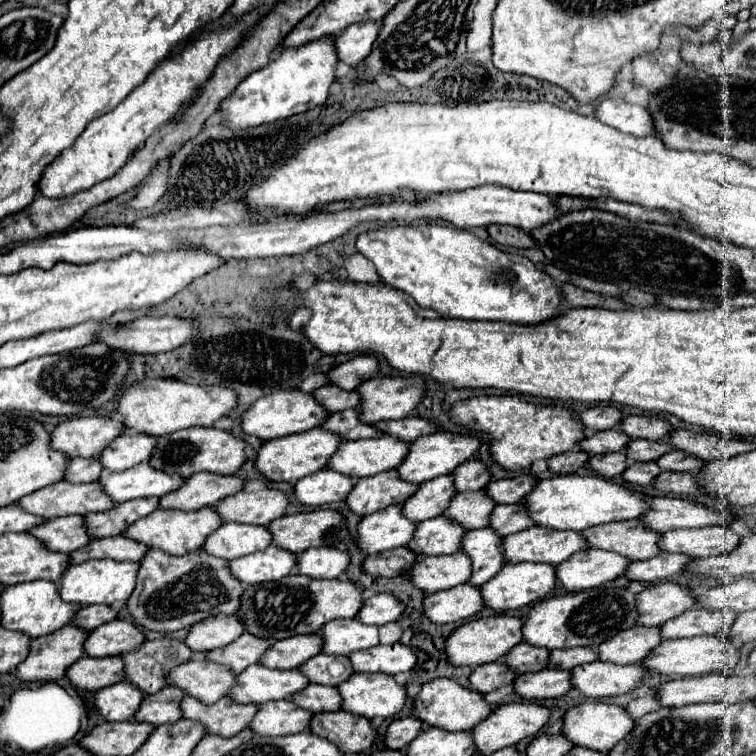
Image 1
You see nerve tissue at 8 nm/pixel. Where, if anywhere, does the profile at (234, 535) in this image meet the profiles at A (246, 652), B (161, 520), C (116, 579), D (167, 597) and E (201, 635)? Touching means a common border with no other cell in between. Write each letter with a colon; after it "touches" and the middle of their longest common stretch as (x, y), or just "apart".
A: apart
B: touches (210, 534)
C: apart
D: touches (215, 555)
E: apart

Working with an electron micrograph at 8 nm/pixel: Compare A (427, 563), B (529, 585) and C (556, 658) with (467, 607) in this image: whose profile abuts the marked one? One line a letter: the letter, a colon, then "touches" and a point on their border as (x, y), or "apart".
A: touches (448, 588)
B: touches (482, 596)
C: apart

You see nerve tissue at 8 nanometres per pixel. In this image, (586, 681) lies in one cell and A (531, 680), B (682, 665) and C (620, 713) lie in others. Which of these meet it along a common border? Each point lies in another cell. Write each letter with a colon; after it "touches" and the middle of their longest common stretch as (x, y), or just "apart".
A: touches (571, 678)
B: touches (646, 667)
C: touches (595, 699)

